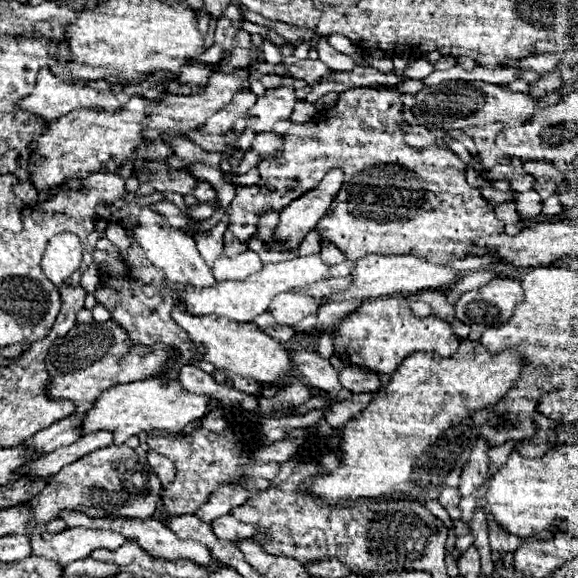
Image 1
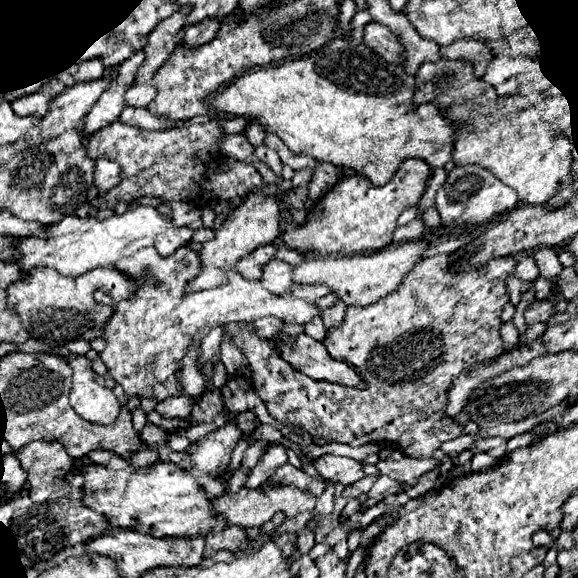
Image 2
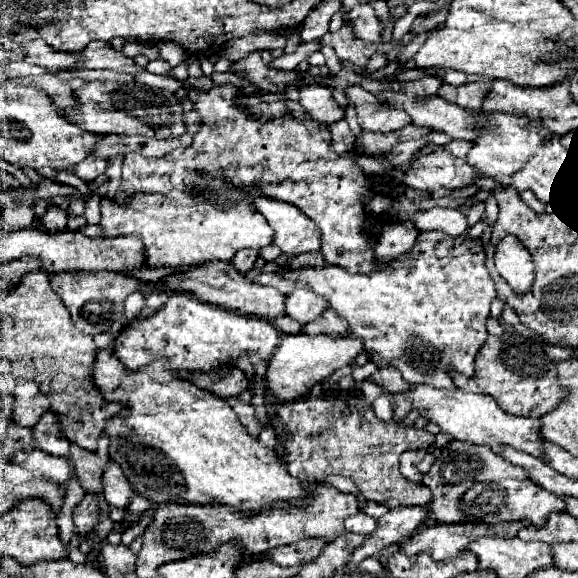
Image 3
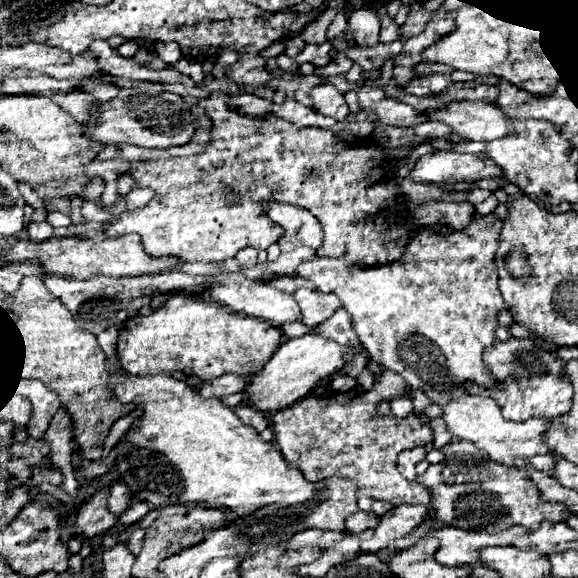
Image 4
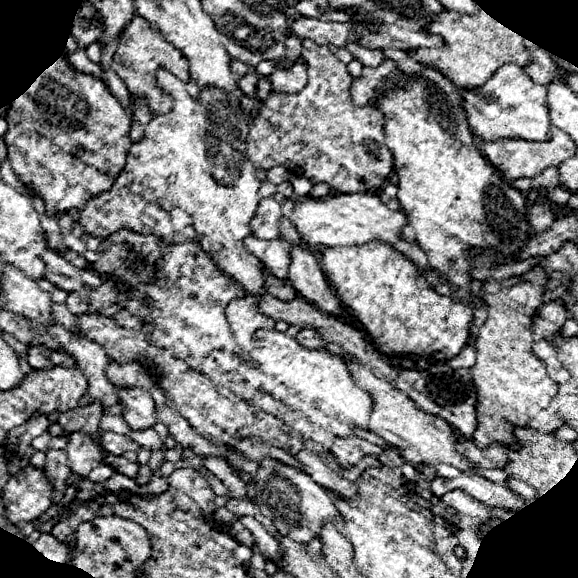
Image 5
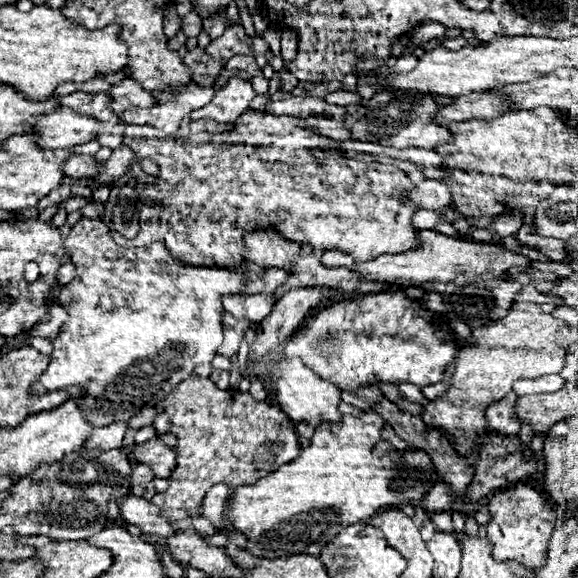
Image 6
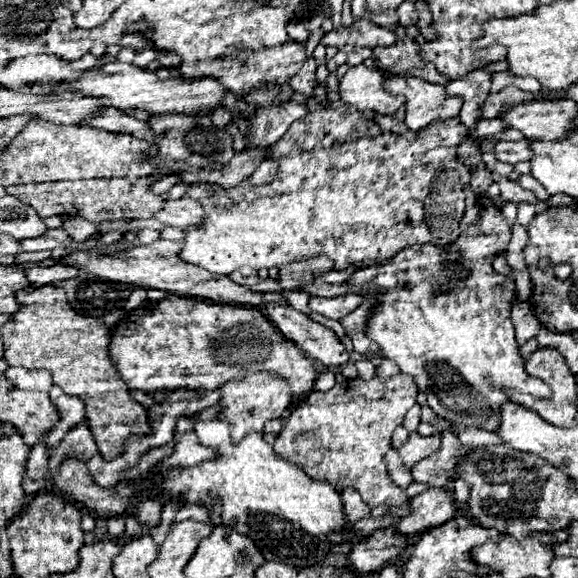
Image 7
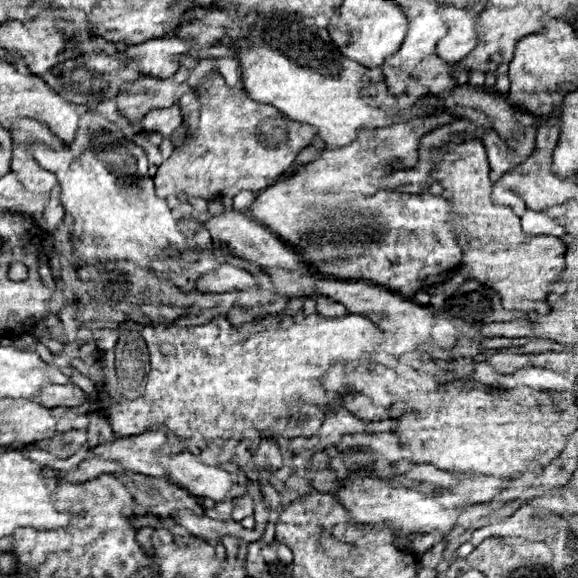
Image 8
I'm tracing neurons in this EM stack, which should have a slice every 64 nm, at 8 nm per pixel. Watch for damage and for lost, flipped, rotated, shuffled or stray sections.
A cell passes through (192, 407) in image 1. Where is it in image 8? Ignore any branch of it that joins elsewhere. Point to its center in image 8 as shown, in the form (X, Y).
(11, 94)

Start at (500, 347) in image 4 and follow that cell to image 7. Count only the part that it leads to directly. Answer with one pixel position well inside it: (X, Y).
(546, 363)

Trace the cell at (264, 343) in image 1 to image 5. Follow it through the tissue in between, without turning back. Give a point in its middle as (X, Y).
(348, 218)

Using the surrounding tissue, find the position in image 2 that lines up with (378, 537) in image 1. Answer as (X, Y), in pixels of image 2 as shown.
(269, 33)

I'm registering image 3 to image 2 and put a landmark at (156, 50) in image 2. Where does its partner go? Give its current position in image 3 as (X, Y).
(323, 560)

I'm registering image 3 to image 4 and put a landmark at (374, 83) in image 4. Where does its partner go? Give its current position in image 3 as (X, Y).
(373, 83)

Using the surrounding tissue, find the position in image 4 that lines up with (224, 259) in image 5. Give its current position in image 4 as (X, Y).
(355, 271)

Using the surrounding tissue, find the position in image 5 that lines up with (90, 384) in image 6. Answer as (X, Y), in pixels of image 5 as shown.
(194, 96)

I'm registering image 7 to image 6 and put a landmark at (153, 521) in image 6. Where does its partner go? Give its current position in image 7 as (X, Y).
(410, 518)

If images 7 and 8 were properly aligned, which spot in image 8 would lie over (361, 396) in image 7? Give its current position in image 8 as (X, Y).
(207, 182)

